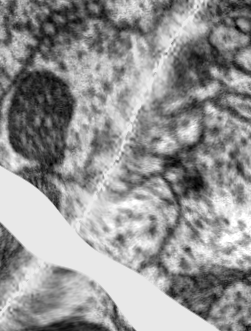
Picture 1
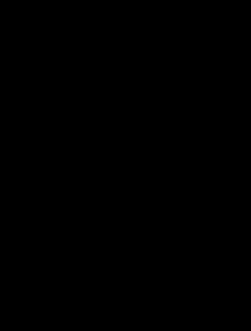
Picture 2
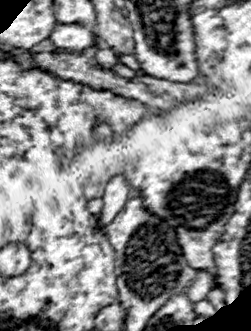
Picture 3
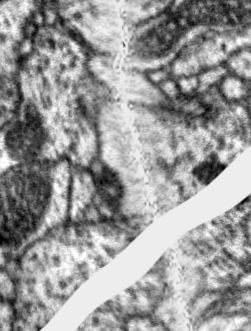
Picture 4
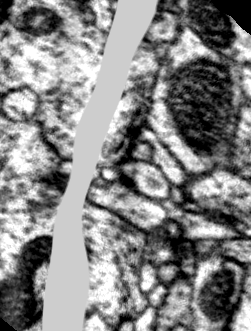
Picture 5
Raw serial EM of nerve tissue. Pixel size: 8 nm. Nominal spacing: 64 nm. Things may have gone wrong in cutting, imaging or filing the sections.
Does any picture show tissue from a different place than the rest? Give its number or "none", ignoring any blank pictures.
none

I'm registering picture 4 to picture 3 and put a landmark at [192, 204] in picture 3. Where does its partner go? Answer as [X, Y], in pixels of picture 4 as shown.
[28, 145]

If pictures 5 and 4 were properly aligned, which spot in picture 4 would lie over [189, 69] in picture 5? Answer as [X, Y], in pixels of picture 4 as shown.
[4, 228]

